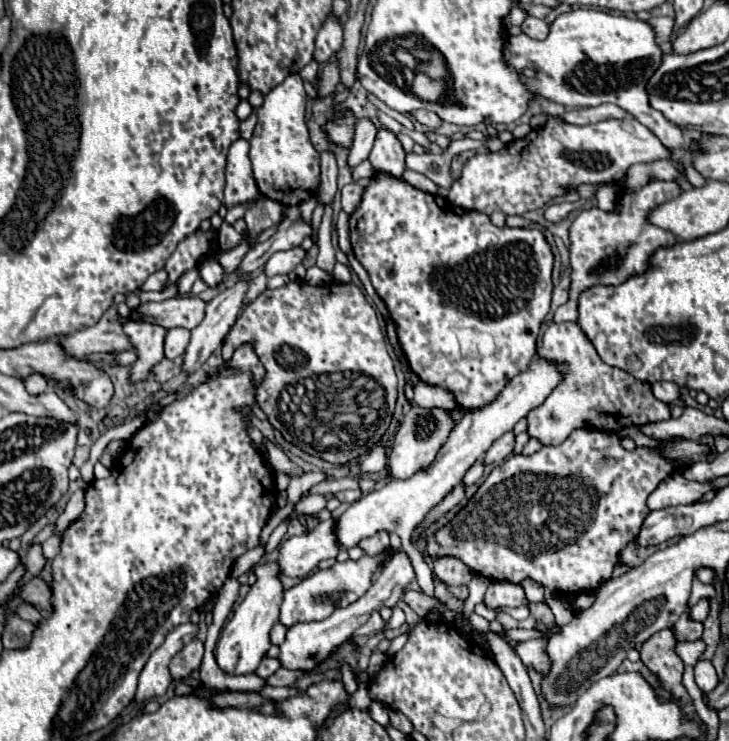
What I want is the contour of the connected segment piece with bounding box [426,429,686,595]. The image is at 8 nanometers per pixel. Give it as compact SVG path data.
M576 429L570 433L570 437L556 445L556 447L542 447L538 453L534 455L512 455L506 461L502 461L500 465L496 465L492 469L492 473L488 475L488 479L478 487L478 491L474 493L474 497L468 501L466 507L462 507L442 529L438 529L434 533L432 539L426 541L426 553L428 557L436 559L436 557L456 557L460 561L464 561L464 565L468 565L476 575L488 577L490 581L510 581L510 583L520 583L526 577L538 581L544 587L552 587L558 589L560 593L584 593L584 591L592 591L596 587L600 587L604 581L608 581L612 577L612 569L618 563L620 551L632 541L632 537L636 537L636 533L640 533L640 525L644 523L644 517L648 517L650 509L646 507L646 499L648 495L658 487L660 481L664 481L670 473L674 473L676 469L686 467L680 461L670 461L666 457L662 457L658 451L652 449L644 449L644 447L636 447L634 451L626 451L620 445L620 437L612 435L612 433L604 433L598 429Z

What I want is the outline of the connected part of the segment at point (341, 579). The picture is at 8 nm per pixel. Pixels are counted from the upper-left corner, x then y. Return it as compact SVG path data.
M388 547L384 549L384 553L378 553L376 557L362 555L358 561L352 561L352 559L344 563L336 561L330 569L308 575L306 579L302 579L298 585L294 585L292 589L284 593L284 601L280 609L280 623L284 623L286 627L292 627L294 623L302 623L302 621L322 621L336 607L348 607L350 603L358 601L372 587L374 573L380 571L382 565L386 565L394 557L394 553L396 551Z

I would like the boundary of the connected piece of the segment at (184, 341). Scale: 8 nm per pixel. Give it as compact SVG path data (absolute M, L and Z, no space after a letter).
M170 329L166 335L166 343L164 343L166 359L174 359L174 357L182 355L184 349L188 347L188 341L190 341L188 329Z

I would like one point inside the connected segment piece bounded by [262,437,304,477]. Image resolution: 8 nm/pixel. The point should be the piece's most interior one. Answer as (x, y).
(277, 457)

